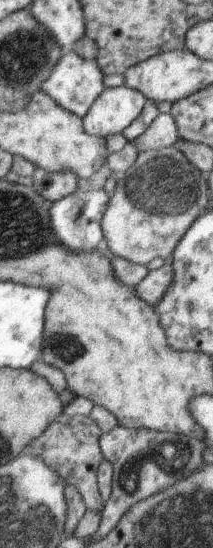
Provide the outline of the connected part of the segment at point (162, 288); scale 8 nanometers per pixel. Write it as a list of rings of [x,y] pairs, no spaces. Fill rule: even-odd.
[[[163,263],[156,270],[149,271],[133,288],[141,300],[155,307],[171,282],[173,282],[173,264]]]

